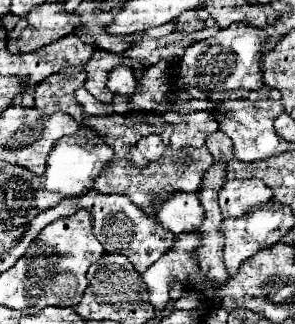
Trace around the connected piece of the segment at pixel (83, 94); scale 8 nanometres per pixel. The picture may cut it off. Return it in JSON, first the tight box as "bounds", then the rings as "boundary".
{"bounds":[75,88,117,116],"boundary":[[[79,88],[77,92],[75,92],[75,96],[77,96],[77,102],[85,108],[85,112],[83,112],[83,116],[109,116],[112,114],[117,114],[114,112],[113,104],[104,104],[99,102],[95,96],[91,96],[85,88]]]}

